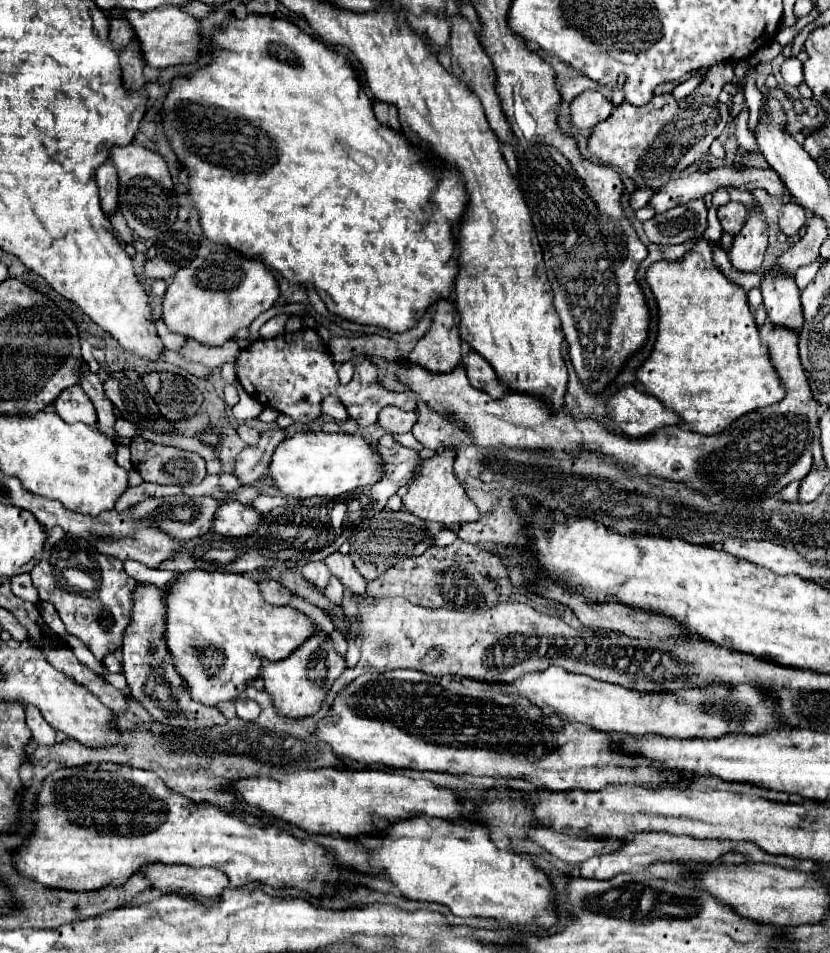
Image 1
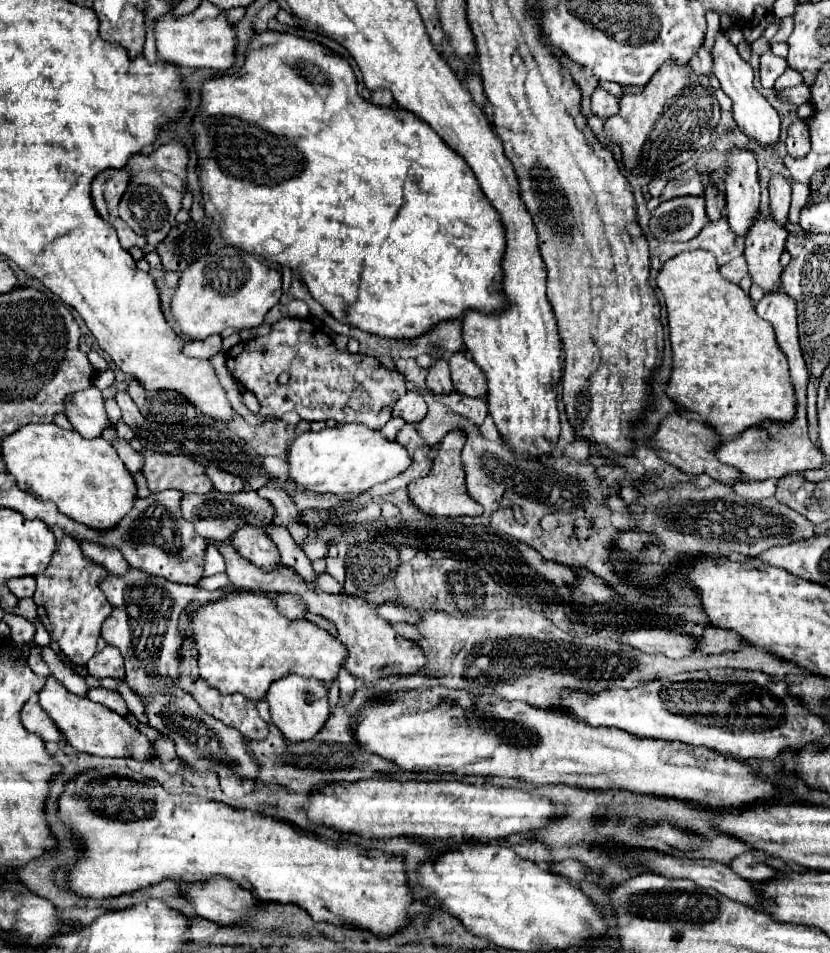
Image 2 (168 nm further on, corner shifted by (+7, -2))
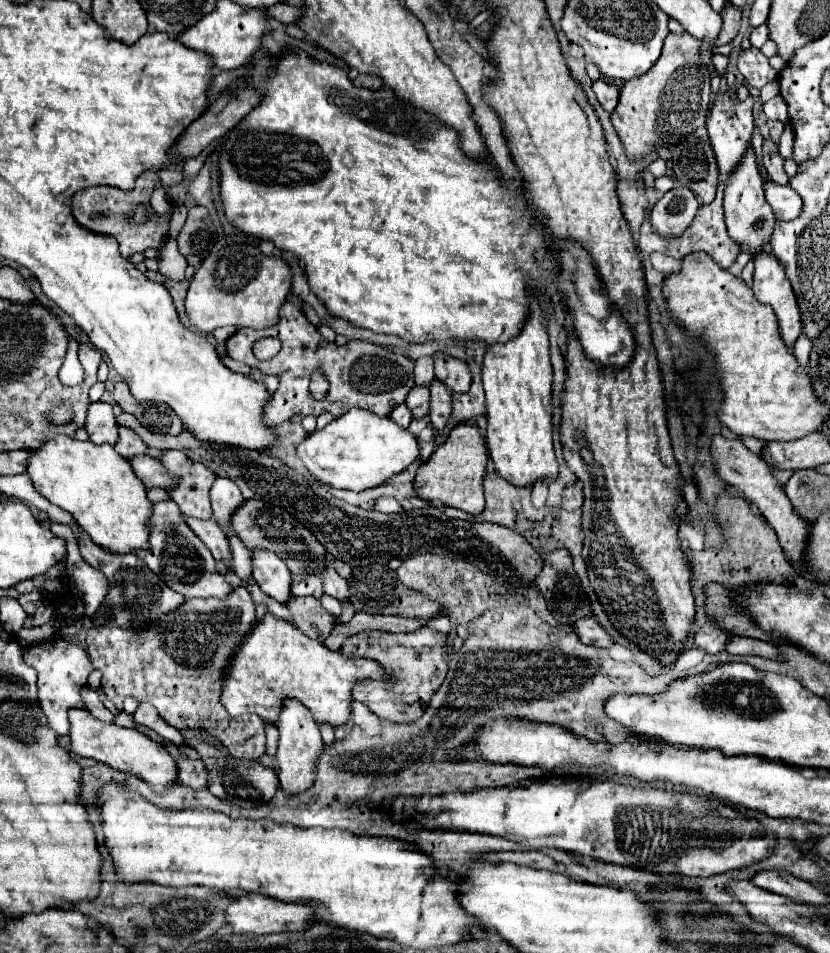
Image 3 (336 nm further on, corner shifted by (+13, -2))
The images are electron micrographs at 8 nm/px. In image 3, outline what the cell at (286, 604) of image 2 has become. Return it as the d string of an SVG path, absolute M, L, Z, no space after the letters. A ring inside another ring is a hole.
M293 596L285 604L287 610L293 614L295 626L303 630L309 638L325 640L333 628L333 620L329 612L319 604L313 596Z

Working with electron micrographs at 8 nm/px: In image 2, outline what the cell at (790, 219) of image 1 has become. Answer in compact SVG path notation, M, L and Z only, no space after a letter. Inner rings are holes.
M775 174L769 180L769 196L771 196L771 214L781 226L785 226L791 202L791 182L783 174Z

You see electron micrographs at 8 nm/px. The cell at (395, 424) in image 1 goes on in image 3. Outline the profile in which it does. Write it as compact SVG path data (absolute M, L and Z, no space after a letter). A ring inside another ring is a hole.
M413 386L405 400L405 406L411 410L413 418L423 418L429 412L429 388Z

